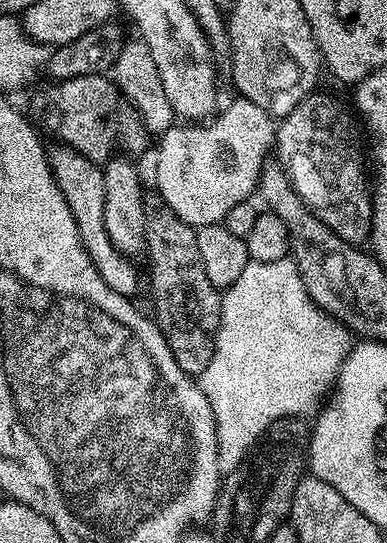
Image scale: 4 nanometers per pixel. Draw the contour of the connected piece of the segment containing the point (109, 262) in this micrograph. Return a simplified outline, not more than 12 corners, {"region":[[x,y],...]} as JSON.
{"region":[[70,146],[48,154],[100,280],[125,298],[135,263],[104,228],[103,167]]}

